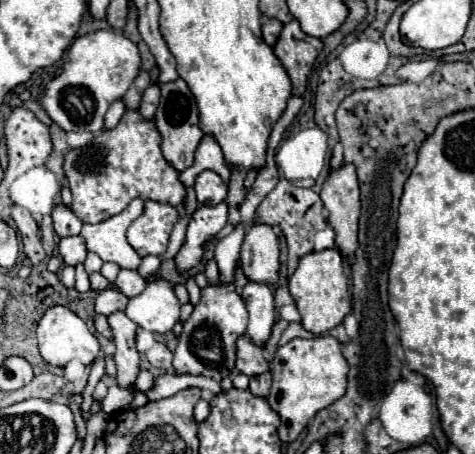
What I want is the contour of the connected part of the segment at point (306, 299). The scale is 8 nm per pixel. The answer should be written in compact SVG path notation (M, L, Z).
M331 248L305 254L297 264L297 270L289 278L289 292L297 304L305 330L313 334L325 334L327 330L341 324L343 318L351 312L351 300L347 292L347 274L339 250Z

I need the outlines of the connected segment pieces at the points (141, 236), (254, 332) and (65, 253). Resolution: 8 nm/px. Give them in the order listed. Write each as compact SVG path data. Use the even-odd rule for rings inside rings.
M147 200L145 212L135 222L131 222L127 230L127 240L139 256L165 254L169 234L177 220L179 216L173 206Z
M247 282L247 286L241 290L241 296L249 310L249 326L247 334L249 338L263 346L265 340L271 334L271 326L275 322L275 306L273 306L273 294L267 284L261 282Z
M65 236L59 242L59 254L63 258L65 264L75 266L79 262L85 260L87 248L85 248L85 240L81 236Z

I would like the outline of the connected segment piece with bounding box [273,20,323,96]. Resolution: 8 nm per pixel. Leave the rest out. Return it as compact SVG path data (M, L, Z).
M291 20L283 26L281 36L277 38L277 44L273 46L275 56L285 66L291 84L293 84L293 96L301 96L307 86L307 76L311 72L311 66L321 52L323 44L319 38L311 38L303 34L297 20Z

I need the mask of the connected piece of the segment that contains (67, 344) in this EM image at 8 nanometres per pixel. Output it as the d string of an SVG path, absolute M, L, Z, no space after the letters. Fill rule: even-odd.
M59 304L43 312L37 324L37 340L43 360L51 366L65 366L69 360L81 360L83 364L91 364L99 354L99 342L87 328L87 324L73 310Z

